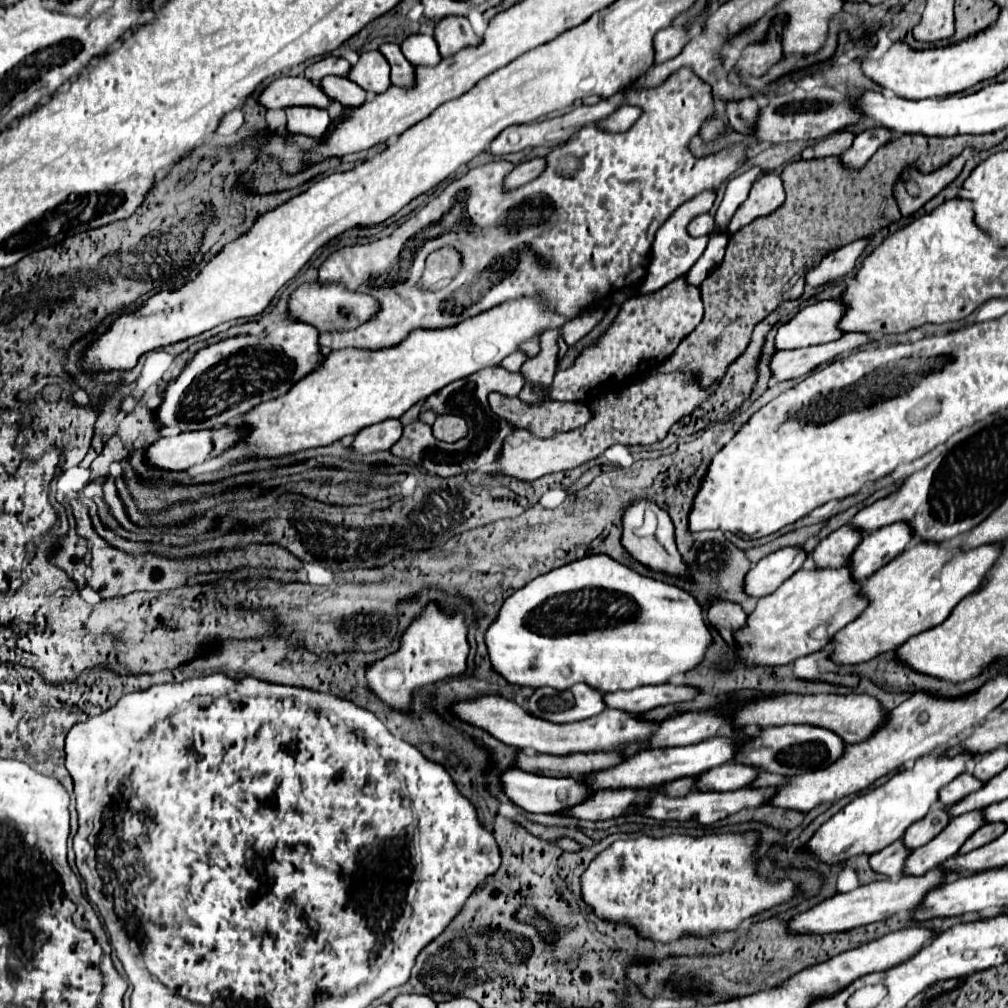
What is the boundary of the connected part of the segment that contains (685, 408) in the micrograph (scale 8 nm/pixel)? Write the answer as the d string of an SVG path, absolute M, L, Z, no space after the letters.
M654 374L654 376L646 378L644 382L630 384L628 388L624 388L622 396L618 396L618 392L612 392L612 394L606 394L606 396L594 400L590 404L590 408L594 408L594 420L590 420L590 424L586 424L586 428L576 428L576 432L562 432L562 436L554 436L554 440L534 440L534 436L530 436L530 432L510 434L504 440L502 450L498 454L498 460L496 460L496 468L490 474L492 476L508 476L508 478L516 478L522 482L534 482L546 474L572 470L572 468L576 468L588 460L594 460L614 442L626 444L626 446L654 444L668 434L668 430L674 422L678 422L684 414L690 414L702 400L706 400L710 392L712 392L712 388L706 388L706 392L698 392L698 388L694 388L694 384L688 384L688 386L682 384L682 376L658 376L658 374Z

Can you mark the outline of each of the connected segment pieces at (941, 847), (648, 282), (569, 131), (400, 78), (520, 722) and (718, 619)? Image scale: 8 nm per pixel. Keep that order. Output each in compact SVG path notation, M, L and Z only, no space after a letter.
M968 812L966 816L958 816L958 820L950 820L948 826L934 840L930 840L930 844L910 852L902 874L924 876L938 864L958 854L964 840L968 840L968 836L974 834L980 826L982 826L982 812Z
M704 190L700 196L696 196L694 200L682 204L682 208L678 208L674 212L674 216L670 216L670 220L666 220L662 224L662 228L656 232L656 240L654 240L654 248L652 248L652 262L650 262L650 268L648 268L648 276L644 280L644 284L640 286L638 294L652 294L652 292L658 292L660 288L664 288L666 284L670 284L672 280L684 276L692 264L702 256L702 252L706 250L706 244L708 244L708 238L702 236L702 238L692 238L688 232L686 232L686 226L692 218L708 212L714 204L714 198L716 198L716 192L714 190Z
M598 104L594 106L578 106L574 110L570 110L564 116L552 118L552 120L544 120L544 122L534 122L534 124L522 124L522 126L510 126L504 132L498 134L498 138L494 138L488 146L488 154L492 156L502 156L502 154L512 154L512 152L520 152L526 148L536 148L536 146L546 146L546 148L556 148L558 144L564 144L572 134L576 134L580 128L596 124L600 120L598 116Z
M392 42L382 44L378 52L388 60L392 68L392 74L390 74L392 84L410 84L410 80L414 80L414 66L404 58L398 44L392 44Z
M486 694L478 696L474 700L464 700L456 702L448 708L460 722L472 724L476 728L486 730L490 736L496 740L526 750L532 748L542 754L574 754L574 752L592 752L592 750L612 750L618 748L626 742L634 740L646 740L650 732L654 732L656 724L638 724L638 716L626 714L626 712L614 712L614 710L604 710L602 714L582 720L578 724L550 724L546 720L538 720L536 716L530 716L524 708L520 708L516 702L496 696L496 694Z
M720 598L710 600L710 610L708 610L708 620L710 624L720 632L720 636L732 644L732 632L738 630L746 622L746 614L740 608L740 604L726 602Z

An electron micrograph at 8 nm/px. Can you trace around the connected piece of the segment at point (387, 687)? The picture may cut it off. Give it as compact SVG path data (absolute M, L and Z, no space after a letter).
M429 602L420 616L406 629L400 650L368 666L366 678L370 682L370 688L378 692L380 700L408 716L412 688L444 678L454 678L466 670L466 656L470 652L470 646L466 642L466 630L468 626L462 614L444 616L435 602Z

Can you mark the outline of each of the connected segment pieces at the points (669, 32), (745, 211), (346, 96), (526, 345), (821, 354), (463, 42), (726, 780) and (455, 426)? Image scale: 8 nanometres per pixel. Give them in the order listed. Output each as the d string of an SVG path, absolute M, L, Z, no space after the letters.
M668 26L654 34L654 62L662 64L682 52L688 42L688 32L684 28Z
M762 174L750 188L748 198L738 206L736 214L728 224L728 234L734 234L738 228L750 224L760 216L768 216L784 204L784 188L778 174Z
M326 76L320 80L322 92L332 100L342 106L358 106L366 100L366 92L358 88L358 84L350 82L348 78L342 76Z
M538 334L538 336L532 336L532 338L526 340L526 342L522 342L518 350L524 352L528 358L538 356L538 352L540 352L540 334Z
M854 332L854 334L844 334L840 340L834 340L834 342L828 342L828 344L774 352L770 356L770 362L768 362L770 374L772 374L770 378L776 380L776 382L796 380L796 378L808 374L810 370L814 370L816 366L820 366L822 362L834 360L840 354L862 348L866 342L868 342L866 334Z
M446 16L436 24L434 38L440 48L440 56L452 56L452 52L458 52L470 44L478 44L480 36L472 30L468 18L464 16Z
M722 764L718 768L706 770L700 776L696 776L694 780L694 790L700 792L724 792L724 790L738 790L738 788L746 788L756 776L758 776L758 768L752 766L742 766L742 764Z
M438 416L432 430L434 430L434 436L444 442L458 442L468 434L466 422L458 416Z

